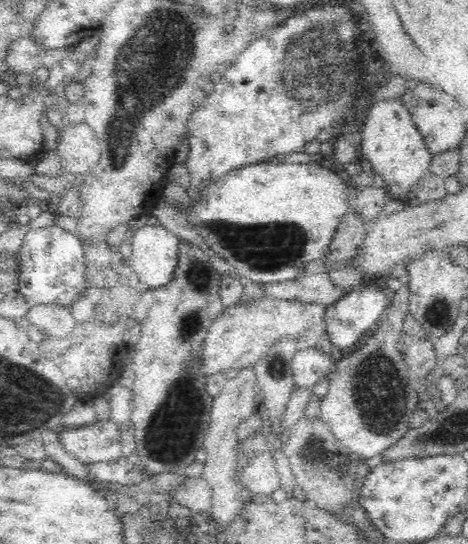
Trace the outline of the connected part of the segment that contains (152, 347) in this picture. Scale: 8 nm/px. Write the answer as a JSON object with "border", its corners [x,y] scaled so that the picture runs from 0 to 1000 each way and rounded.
{"border":[[[389,441],[385,447],[382,463],[382,483],[378,498],[374,500],[372,511],[350,528],[342,528],[325,533],[329,542],[329,557],[325,559],[318,574],[314,577],[316,585],[306,588],[303,612],[295,612],[293,627],[282,636],[282,662],[278,667],[278,676],[286,684],[286,702],[284,713],[276,717],[278,735],[280,735],[280,768],[282,783],[286,785],[286,805],[291,809],[291,840],[293,851],[312,864],[321,873],[342,871],[342,868],[363,869],[372,868],[376,871],[393,871],[397,860],[406,853],[419,849],[419,831],[436,824],[436,813],[440,805],[440,792],[449,783],[453,746],[462,724],[449,726],[449,717],[444,713],[442,691],[444,684],[434,682],[434,673],[438,662],[434,660],[438,647],[438,621],[447,616],[447,603],[453,599],[455,588],[470,581],[470,575],[483,564],[476,559],[474,546],[470,544],[470,524],[474,509],[470,504],[459,502],[457,494],[451,491],[451,482],[444,476],[442,456],[425,447],[421,441],[410,445],[397,445]]]}

